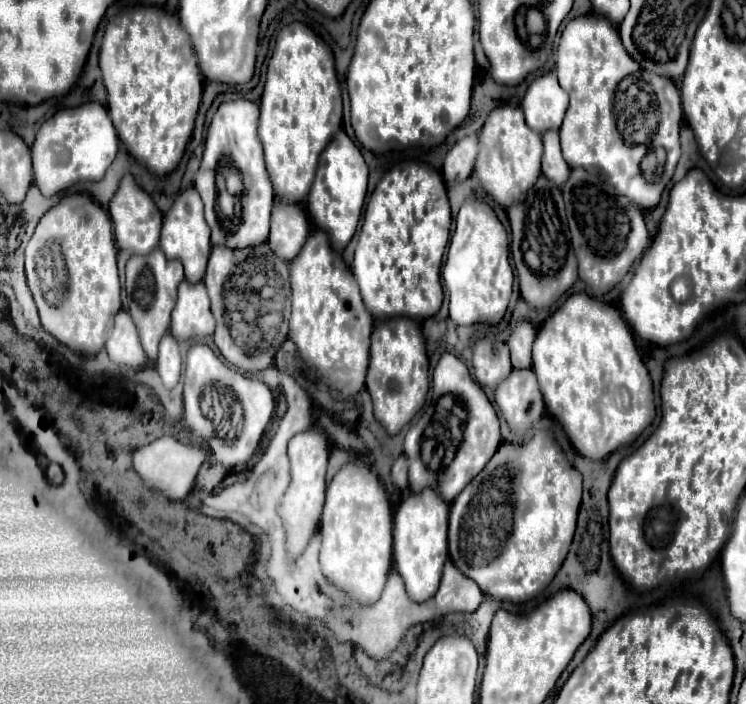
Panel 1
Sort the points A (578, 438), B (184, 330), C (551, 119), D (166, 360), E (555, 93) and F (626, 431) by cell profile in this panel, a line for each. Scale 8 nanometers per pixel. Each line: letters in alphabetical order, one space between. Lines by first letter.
A F
B
C E
D

